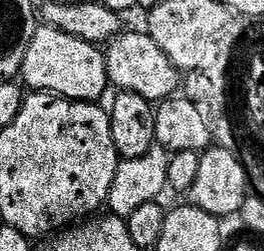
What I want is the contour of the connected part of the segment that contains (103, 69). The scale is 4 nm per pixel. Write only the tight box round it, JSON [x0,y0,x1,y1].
[20,24,111,103]

